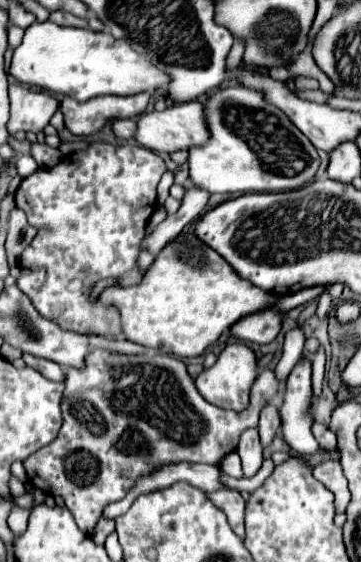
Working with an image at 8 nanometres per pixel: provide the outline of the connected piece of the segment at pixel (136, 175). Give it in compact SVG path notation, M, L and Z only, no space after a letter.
M92 143L88 149L74 153L54 169L38 169L22 179L16 191L16 207L28 217L28 223L38 227L38 235L20 255L20 277L16 285L32 299L42 317L58 323L66 331L80 335L102 335L118 339L120 335L120 311L114 305L92 299L90 291L100 279L118 279L120 287L138 285L142 275L138 271L138 255L144 241L144 229L148 219L156 211L156 187L166 171L164 159L140 145L110 145Z

